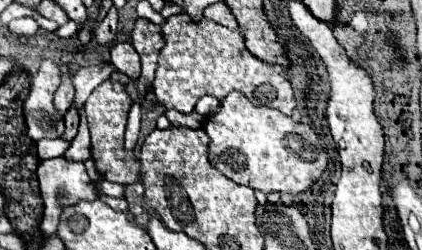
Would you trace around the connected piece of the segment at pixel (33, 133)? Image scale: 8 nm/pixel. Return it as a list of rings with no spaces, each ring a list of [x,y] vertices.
[[[42,59],[38,73],[30,79],[30,93],[24,101],[24,119],[28,125],[28,135],[34,141],[58,139],[62,135],[64,119],[52,105],[52,95],[60,81],[60,67],[50,59]]]

